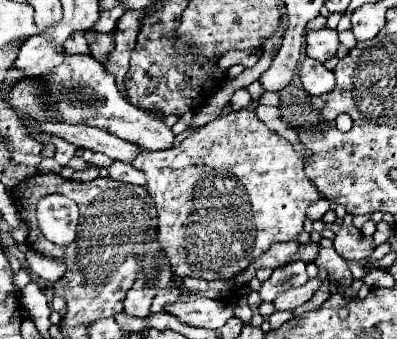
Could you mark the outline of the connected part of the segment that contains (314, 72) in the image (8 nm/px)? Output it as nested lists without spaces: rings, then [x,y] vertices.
[[[305,58],[301,62],[301,82],[311,96],[321,96],[335,88],[333,72],[313,58]]]

